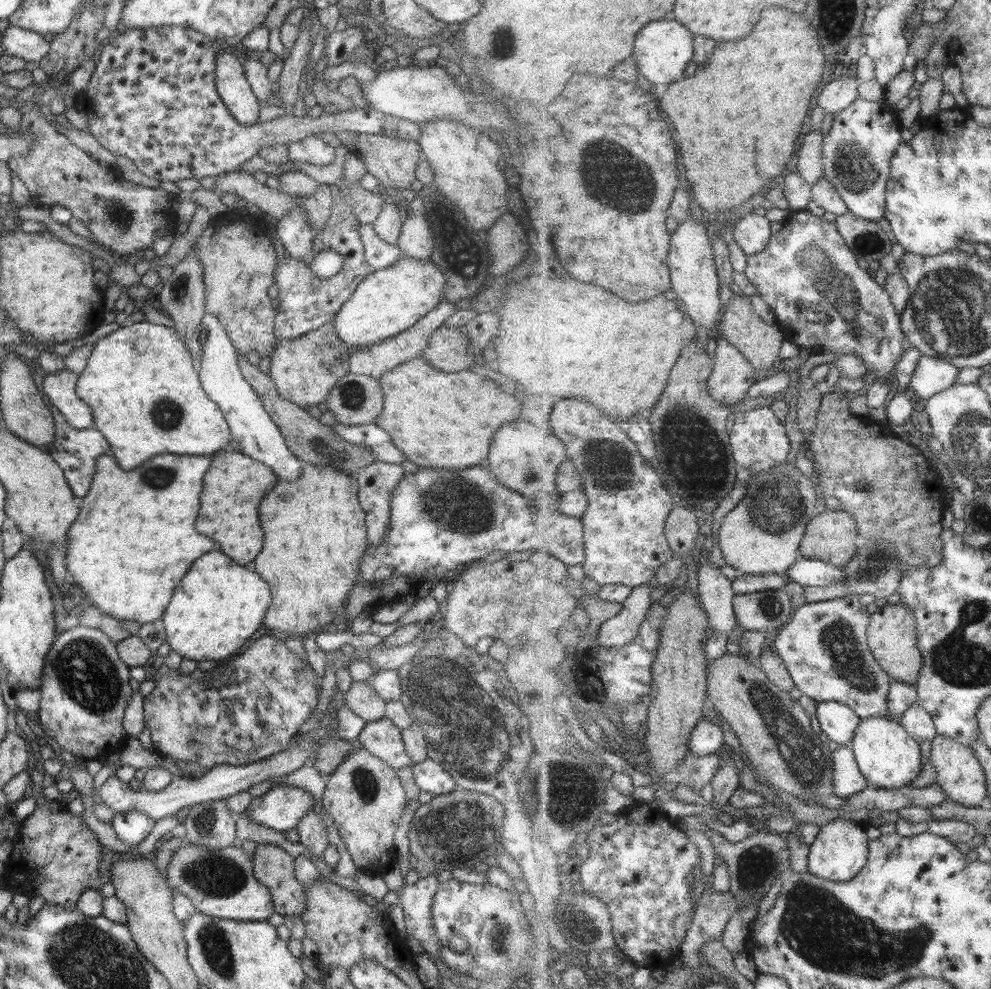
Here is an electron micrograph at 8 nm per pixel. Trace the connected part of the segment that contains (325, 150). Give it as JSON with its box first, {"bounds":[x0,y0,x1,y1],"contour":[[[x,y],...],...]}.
{"bounds":[286,135,335,165],"contour":[[[320,135],[306,136],[286,146],[289,161],[303,161],[312,165],[327,165],[334,161],[335,148],[327,145]]]}

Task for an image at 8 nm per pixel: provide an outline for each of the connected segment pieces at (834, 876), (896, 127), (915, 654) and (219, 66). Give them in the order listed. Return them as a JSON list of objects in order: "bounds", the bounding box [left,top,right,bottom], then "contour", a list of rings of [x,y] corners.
[{"bounds":[808,817,869,881],"contour":[[[841,817],[822,826],[821,834],[809,846],[808,873],[832,881],[848,881],[859,876],[869,862],[869,838],[860,822]]]},{"bounds":[822,97,902,221],"contour":[[[859,97],[849,108],[834,116],[832,127],[824,138],[822,153],[825,177],[835,185],[855,216],[877,221],[887,214],[886,194],[892,178],[892,158],[902,143],[901,129],[892,106],[883,101],[873,102]]]},{"bounds":[868,605,924,685],"contour":[[[885,605],[878,608],[873,614],[868,626],[868,643],[872,653],[880,665],[892,676],[895,681],[903,681],[912,685],[918,683],[918,676],[924,660],[918,644],[918,624],[913,611],[905,605]]]},{"bounds":[214,51,261,125],"contour":[[[231,51],[214,56],[214,83],[229,115],[240,125],[257,123],[261,106],[244,78],[244,65]]]}]

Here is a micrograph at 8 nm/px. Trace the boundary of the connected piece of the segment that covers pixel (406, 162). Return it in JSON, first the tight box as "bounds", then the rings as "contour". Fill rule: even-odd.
{"bounds":[353,134,421,192],"contour":[[[357,134],[357,136],[358,141],[355,143],[357,149],[353,152],[363,161],[365,171],[379,180],[379,184],[388,191],[392,192],[399,188],[401,188],[401,190],[403,190],[403,188],[409,189],[409,184],[414,180],[413,170],[415,170],[415,166],[418,164],[419,160],[421,160],[419,145],[415,141],[404,141],[401,140],[399,136],[394,135],[383,136],[383,134]]]}

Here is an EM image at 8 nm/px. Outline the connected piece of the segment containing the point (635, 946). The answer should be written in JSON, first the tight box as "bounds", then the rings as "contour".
{"bounds":[570,802,703,970],"contour":[[[636,802],[633,806],[617,815],[619,815],[619,818],[615,822],[605,824],[605,826],[597,825],[590,831],[586,841],[590,846],[589,857],[577,870],[576,874],[570,877],[580,882],[584,886],[585,892],[600,898],[607,905],[609,912],[612,914],[613,933],[617,940],[616,944],[628,956],[627,959],[630,959],[637,967],[648,968],[649,970],[665,969],[673,964],[672,962],[675,958],[681,957],[683,942],[687,938],[687,930],[689,930],[695,914],[695,909],[693,908],[697,908],[693,903],[693,896],[691,896],[693,885],[687,884],[685,880],[687,880],[689,874],[692,875],[692,878],[698,878],[699,862],[703,862],[703,857],[701,857],[701,852],[697,845],[689,837],[685,836],[685,832],[682,832],[680,828],[675,826],[675,821],[668,819],[667,813],[663,811],[661,806],[656,807],[654,804]]]}

